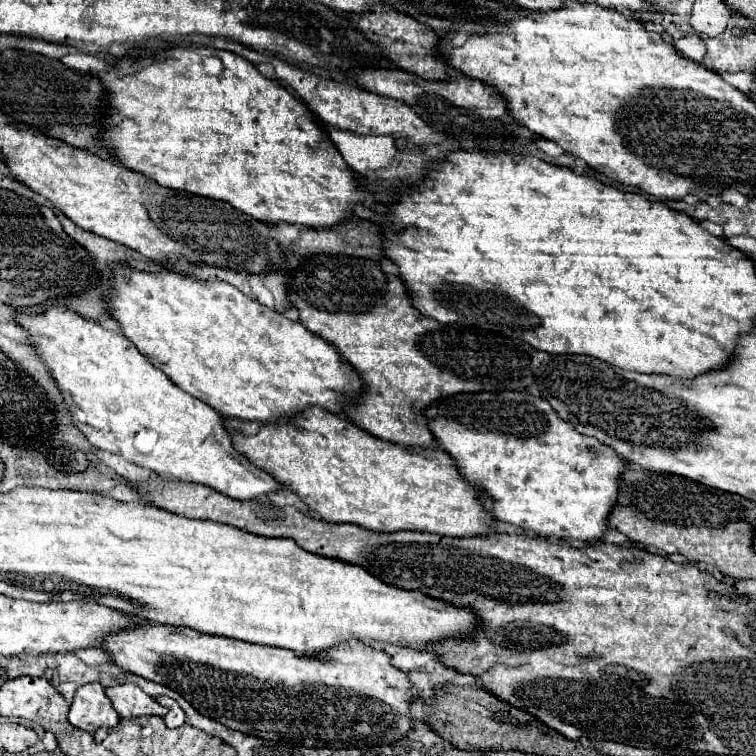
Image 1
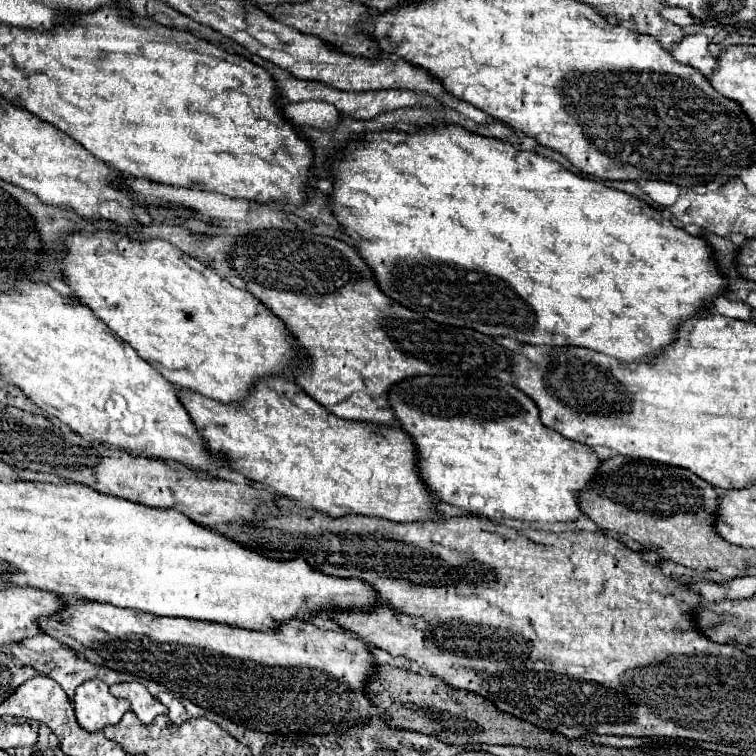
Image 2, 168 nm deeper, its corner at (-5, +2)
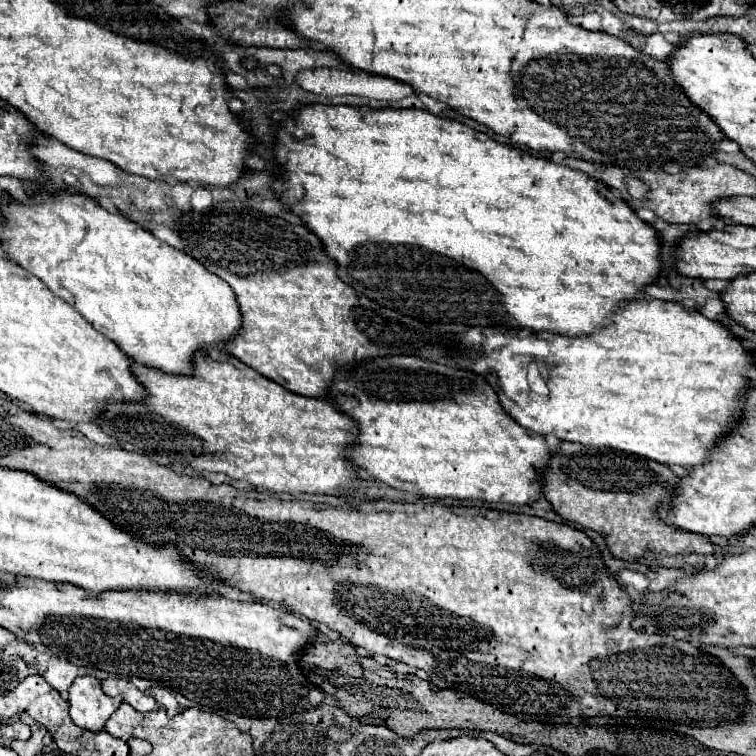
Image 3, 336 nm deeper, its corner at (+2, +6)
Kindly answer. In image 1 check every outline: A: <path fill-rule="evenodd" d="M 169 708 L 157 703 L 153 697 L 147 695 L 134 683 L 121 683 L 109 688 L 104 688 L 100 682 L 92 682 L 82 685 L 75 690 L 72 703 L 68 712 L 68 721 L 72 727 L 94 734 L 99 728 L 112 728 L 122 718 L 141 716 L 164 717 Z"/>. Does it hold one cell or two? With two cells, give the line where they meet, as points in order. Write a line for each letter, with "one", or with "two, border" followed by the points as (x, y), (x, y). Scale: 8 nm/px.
A: two, border (106, 688), (104, 693), (114, 710), (122, 717)

